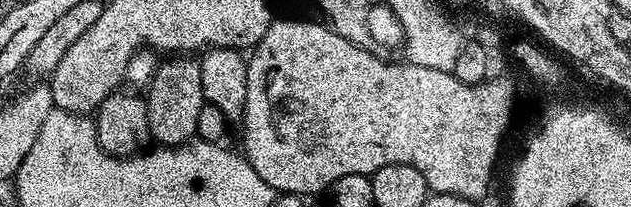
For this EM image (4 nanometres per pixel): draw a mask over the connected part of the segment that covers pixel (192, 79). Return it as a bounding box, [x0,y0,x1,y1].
[145,56,205,148]

